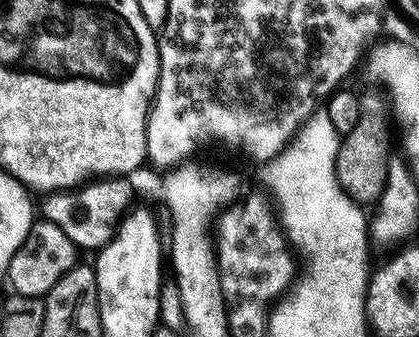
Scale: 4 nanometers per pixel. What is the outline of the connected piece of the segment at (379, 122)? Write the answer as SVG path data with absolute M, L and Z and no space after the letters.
M380 90L377 91L364 92L361 95L359 121L355 129L351 129L351 133L347 133L340 140L335 161L337 178L345 182L346 191L351 198L362 205L376 204L381 198L387 181L387 165L391 158L389 152L391 107L386 96Z

